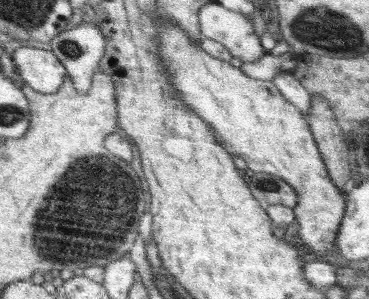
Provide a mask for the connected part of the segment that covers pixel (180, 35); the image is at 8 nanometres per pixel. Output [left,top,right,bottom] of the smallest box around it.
[158,20,347,259]

